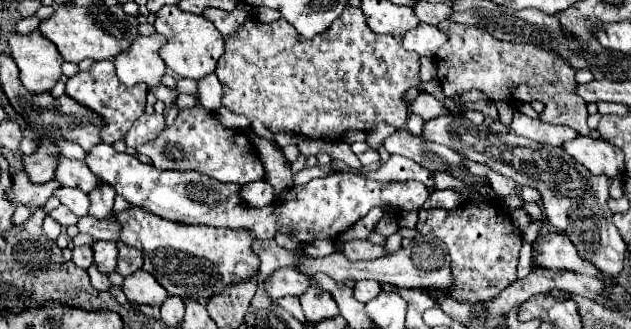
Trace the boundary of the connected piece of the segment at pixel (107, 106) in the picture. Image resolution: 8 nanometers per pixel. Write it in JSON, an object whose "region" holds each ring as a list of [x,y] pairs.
{"region":[[[97,60],[87,72],[77,72],[75,76],[71,76],[67,80],[67,88],[65,94],[73,100],[77,100],[79,104],[87,106],[89,110],[93,110],[95,114],[99,114],[105,122],[105,126],[101,128],[101,140],[107,144],[113,144],[117,140],[123,140],[123,136],[127,134],[127,130],[131,128],[131,124],[145,112],[145,96],[147,96],[147,86],[135,84],[135,86],[125,86],[119,82],[119,78],[115,76],[115,70],[111,66],[111,60]]]}

